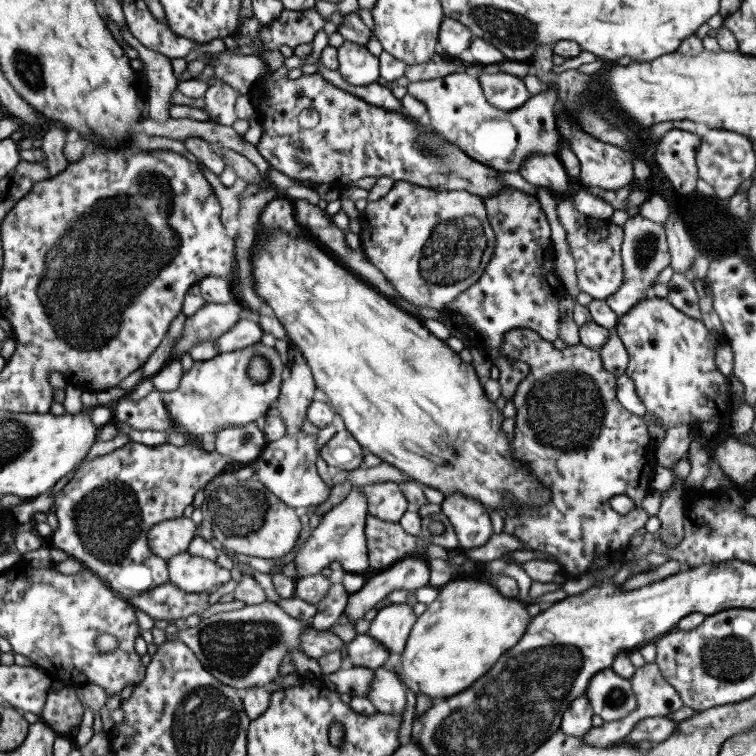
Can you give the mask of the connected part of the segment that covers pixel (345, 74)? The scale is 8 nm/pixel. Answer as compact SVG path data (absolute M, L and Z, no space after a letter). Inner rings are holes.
M344 42L337 48L337 72L351 86L375 83L379 76L378 58L365 46Z

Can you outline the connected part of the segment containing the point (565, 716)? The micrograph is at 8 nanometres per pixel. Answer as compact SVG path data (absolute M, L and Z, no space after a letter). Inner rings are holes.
M585 694L569 702L567 710L563 710L560 718L559 730L565 735L579 737L587 734L591 728L591 704Z

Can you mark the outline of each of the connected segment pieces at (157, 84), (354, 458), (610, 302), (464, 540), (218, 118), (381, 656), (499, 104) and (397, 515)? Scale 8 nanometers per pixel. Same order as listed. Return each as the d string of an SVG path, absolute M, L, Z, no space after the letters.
M126 25L121 26L121 40L137 51L137 59L142 62L145 72L145 101L149 118L155 121L169 119L168 107L171 104L170 94L176 89L177 79L169 64L170 58L141 46L131 36Z
M337 432L319 448L319 458L328 467L339 470L353 470L362 466L365 453L357 442L346 432Z
M640 214L628 217L623 226L623 240L620 244L621 266L623 281L619 288L605 297L607 306L620 317L624 315L636 302L643 299L645 290L655 282L657 272L669 265L669 253L666 238L659 223L643 218Z
M453 492L443 498L438 509L453 527L460 548L483 546L494 531L489 523L489 512L473 498Z
M216 82L208 86L203 102L203 112L207 114L209 121L215 124L231 126L237 118L234 112L235 99L237 98L237 90L233 90L229 84Z
M367 633L355 635L355 637L346 644L347 660L350 665L365 666L365 668L375 669L385 662L388 657L386 648L383 648L379 642L371 638Z
M481 71L476 79L485 100L502 111L513 111L530 97L523 81L503 71Z
M377 482L357 487L365 495L368 515L388 523L396 523L406 512L405 496L394 482Z

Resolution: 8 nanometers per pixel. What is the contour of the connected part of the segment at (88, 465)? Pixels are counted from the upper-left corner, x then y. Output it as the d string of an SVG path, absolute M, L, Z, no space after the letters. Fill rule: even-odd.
M128 442L121 448L81 461L73 477L53 498L57 527L47 539L51 547L62 550L68 557L78 560L82 567L100 578L113 592L127 600L151 587L169 582L167 564L155 556L147 546L145 533L153 524L182 517L185 507L192 504L195 492L203 488L215 475L223 472L231 457L205 452L198 442L184 446L161 444L144 446Z

